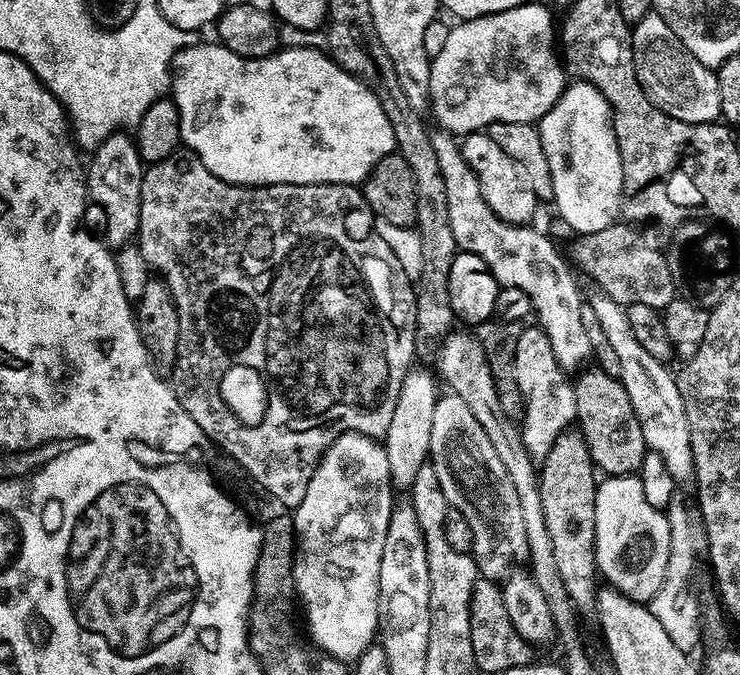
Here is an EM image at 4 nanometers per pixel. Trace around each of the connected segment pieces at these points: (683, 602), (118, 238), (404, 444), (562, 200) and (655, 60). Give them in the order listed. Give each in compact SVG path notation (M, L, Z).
M679 502L673 503L666 515L670 522L670 558L666 562L666 578L650 601L650 607L674 646L692 654L700 644L700 600L692 589L692 579L696 576L696 559L702 556L702 528L697 517L693 513L692 517Z
M113 131L110 138L106 138L91 153L92 161L86 164L86 192L98 207L104 211L104 232L102 236L113 249L119 250L129 243L140 230L140 203L142 202L142 182L146 167L136 149L135 139L127 131Z
M419 366L408 369L402 382L402 394L398 394L398 406L394 406L394 418L390 418L390 430L382 437L386 462L390 462L390 478L397 489L411 489L414 478L418 478L418 470L430 460L430 426L438 399L438 380L433 373L432 376Z
M576 80L565 87L564 92L558 98L558 102L554 102L552 109L540 119L538 127L542 138L542 150L546 150L546 162L550 162L550 178L554 182L554 194L552 195L551 203L553 205L556 204L556 212L564 219L565 226L573 228L573 233L585 236L586 234L598 234L598 230L606 230L606 226L617 223L622 216L624 175L622 174L622 154L618 150L618 142L612 125L612 111L606 102L606 98L602 98L602 94L593 84L588 84L585 80Z
M656 11L646 14L632 28L632 49L634 50L634 70L644 93L653 100L670 118L678 118L691 124L710 124L721 119L718 98L718 78L713 69L702 66L686 46L666 26L666 22Z

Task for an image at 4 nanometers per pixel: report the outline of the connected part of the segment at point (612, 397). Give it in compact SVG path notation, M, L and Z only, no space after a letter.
M588 366L575 377L574 387L578 430L586 438L593 465L605 477L639 473L644 453L649 449L643 440L642 427L638 424L633 407L630 406L630 396L626 394L623 382L606 374L599 366Z

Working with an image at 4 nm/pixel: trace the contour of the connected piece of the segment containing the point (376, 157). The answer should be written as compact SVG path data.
M197 42L183 48L172 60L172 72L174 73L170 85L170 99L178 106L178 118L180 119L180 143L187 151L193 152L198 158L202 158L202 166L210 170L222 182L231 184L246 184L249 186L263 186L266 184L296 184L296 168L300 168L300 160L304 160L304 168L316 168L320 164L320 184L350 184L363 185L371 174L372 169L381 158L391 155L396 149L393 127L386 117L377 96L370 91L365 84L348 71L342 70L331 58L327 51L318 48L289 48L281 47L280 51L280 88L272 88L272 76L268 76L268 56L239 56L219 42L203 44Z

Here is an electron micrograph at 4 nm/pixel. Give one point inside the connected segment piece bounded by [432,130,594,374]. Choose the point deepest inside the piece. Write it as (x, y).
(519, 256)

